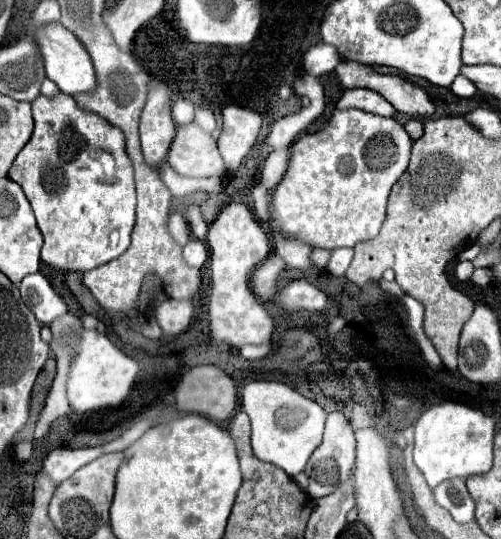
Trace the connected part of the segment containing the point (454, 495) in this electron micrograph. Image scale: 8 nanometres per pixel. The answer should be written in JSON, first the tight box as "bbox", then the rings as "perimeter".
{"bbox":[433,479,475,523],"perimeter":[[[455,479],[455,481],[443,481],[433,489],[435,501],[445,507],[455,521],[459,523],[469,523],[475,519],[475,503],[465,487],[465,479]]]}

